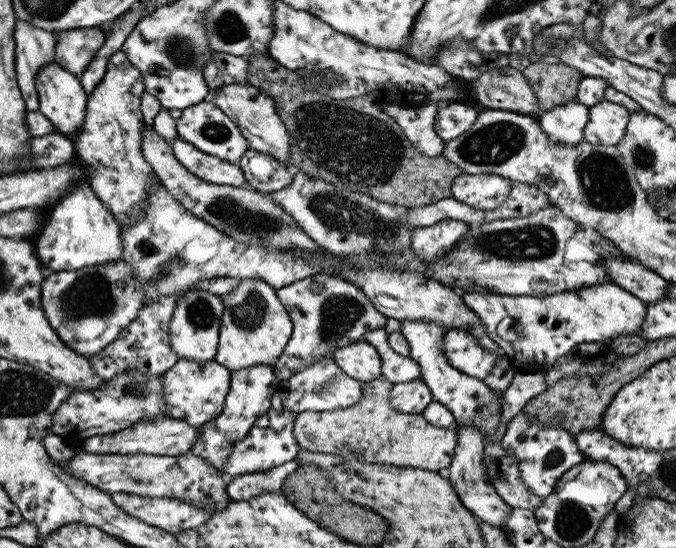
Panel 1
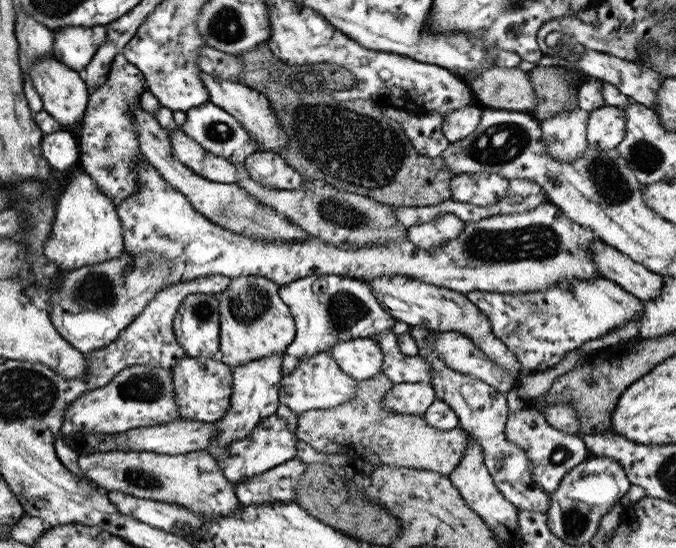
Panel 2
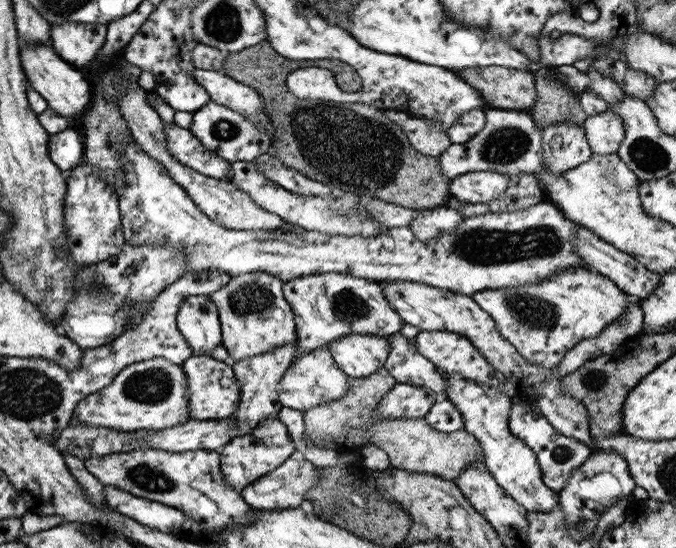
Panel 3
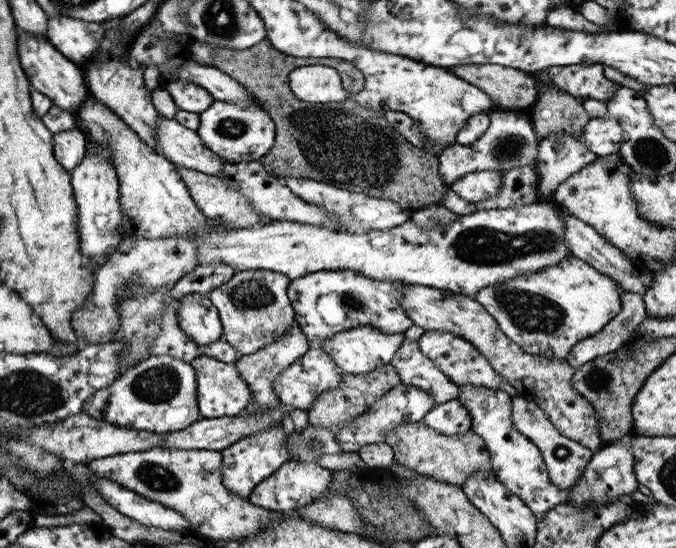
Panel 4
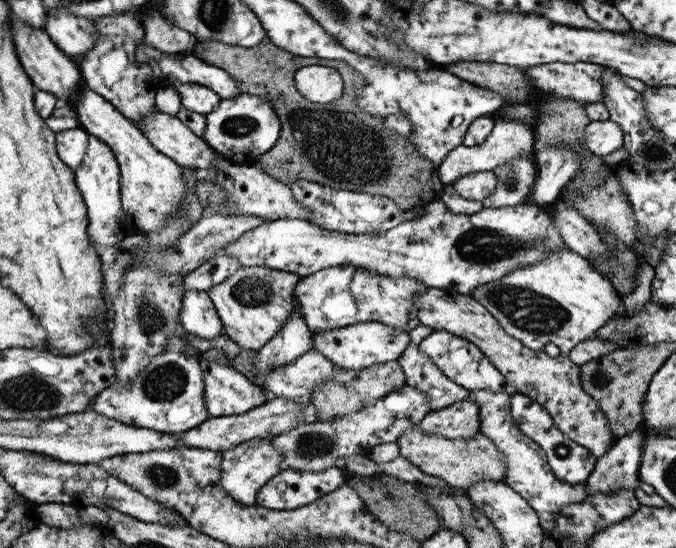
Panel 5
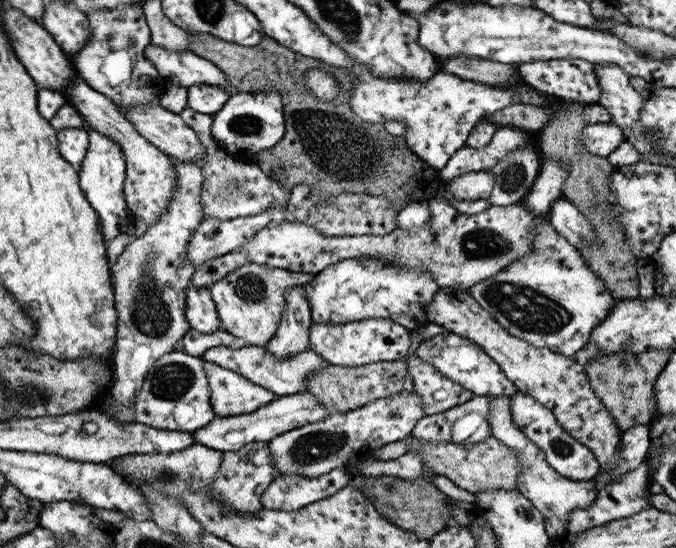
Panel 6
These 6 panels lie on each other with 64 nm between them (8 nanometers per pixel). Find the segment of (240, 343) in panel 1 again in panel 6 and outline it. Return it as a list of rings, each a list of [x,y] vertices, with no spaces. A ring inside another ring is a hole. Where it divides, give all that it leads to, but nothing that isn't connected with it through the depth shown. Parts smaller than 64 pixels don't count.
[[[247,263],[208,286],[219,319],[219,330],[224,330],[245,341],[249,346],[264,346],[274,335],[281,313],[286,307],[284,292],[301,282],[313,280],[310,273],[303,275],[266,265]]]

